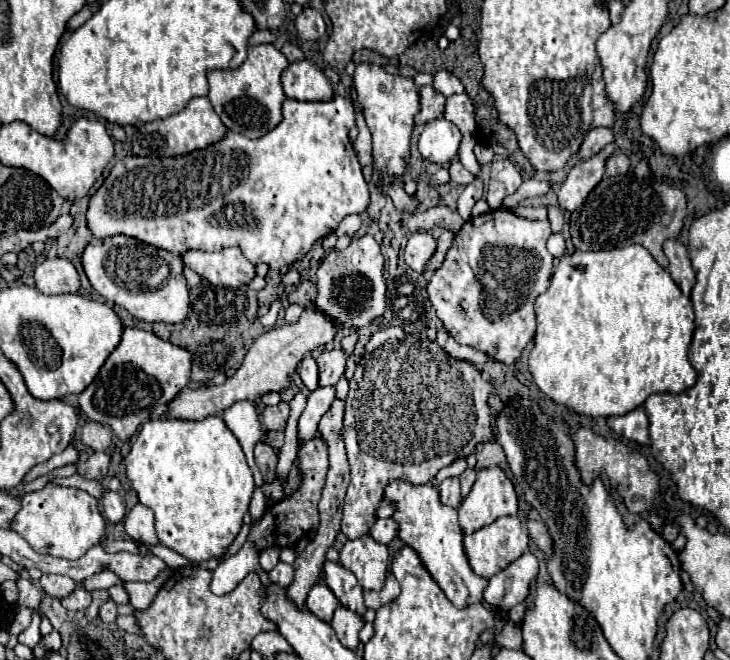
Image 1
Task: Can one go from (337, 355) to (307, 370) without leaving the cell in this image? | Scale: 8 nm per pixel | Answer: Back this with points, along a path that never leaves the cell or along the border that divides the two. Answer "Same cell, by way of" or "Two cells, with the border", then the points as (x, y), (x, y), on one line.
Two cells, with the border (316, 360), (318, 366), (319, 387)

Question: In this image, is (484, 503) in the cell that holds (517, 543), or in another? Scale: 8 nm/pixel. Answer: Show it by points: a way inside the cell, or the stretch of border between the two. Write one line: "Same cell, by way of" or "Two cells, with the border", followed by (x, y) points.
Two cells, with the border (464, 535), (472, 534), (483, 528), (483, 526), (489, 526), (489, 524), (503, 516), (517, 515)

